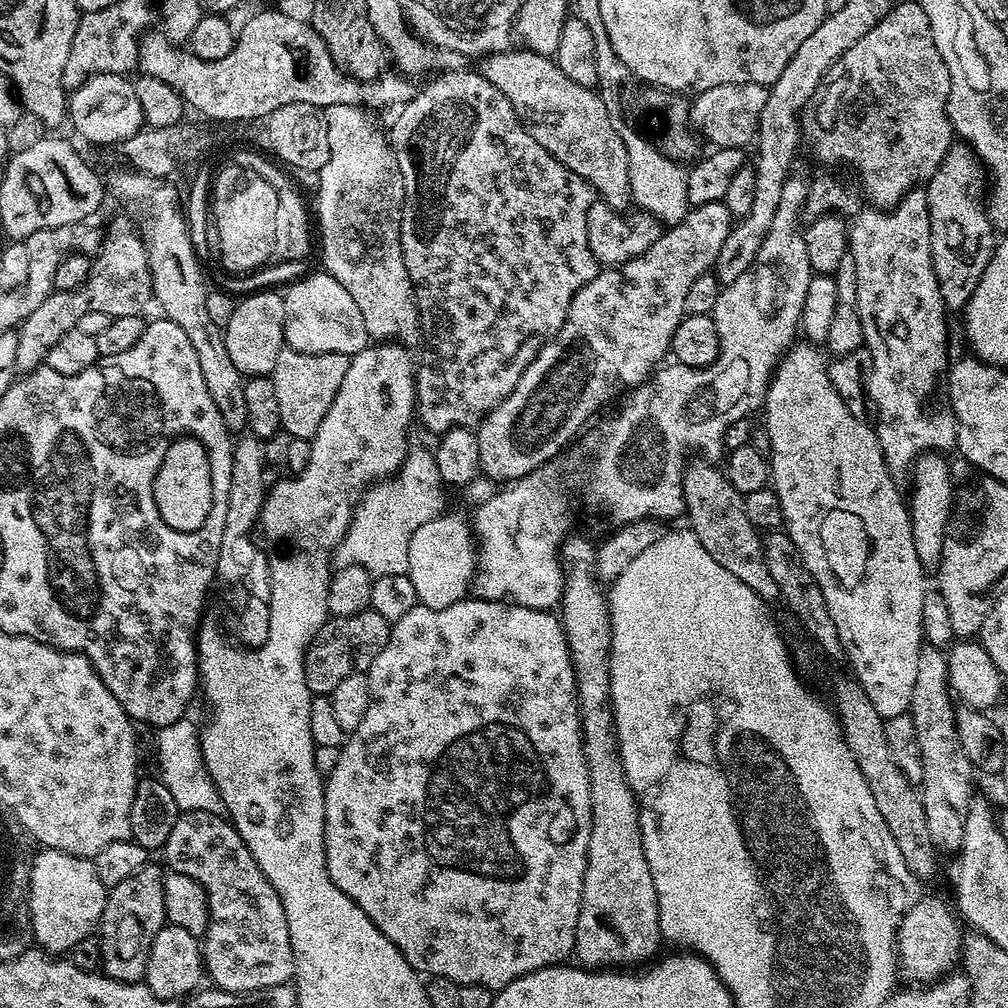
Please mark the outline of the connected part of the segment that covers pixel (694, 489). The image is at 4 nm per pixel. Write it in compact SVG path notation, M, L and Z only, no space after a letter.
M708 458L689 459L684 466L684 512L688 516L687 527L706 546L706 554L730 570L738 582L746 582L754 594L758 594L765 602L780 600L778 585L770 578L770 570L766 570L764 557L764 541L761 533L750 522L746 514L744 496L728 480L723 471L715 468L713 461Z

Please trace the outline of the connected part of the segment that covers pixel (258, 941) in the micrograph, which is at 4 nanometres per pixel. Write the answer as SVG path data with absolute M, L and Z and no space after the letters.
M206 810L181 812L178 822L174 822L174 830L170 830L170 838L166 838L162 855L171 871L197 880L208 896L208 928L202 937L202 951L207 979L212 979L215 987L224 992L253 992L293 979L296 967L282 902L231 820Z

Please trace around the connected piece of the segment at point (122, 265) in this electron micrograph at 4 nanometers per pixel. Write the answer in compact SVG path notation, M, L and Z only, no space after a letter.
M128 214L116 216L102 232L103 243L94 253L92 273L80 286L65 292L49 291L46 302L34 306L34 310L18 329L17 373L33 372L47 361L50 346L70 330L79 328L85 314L106 310L113 316L139 316L145 310L148 300L153 299L152 275L148 251L138 235L137 225Z

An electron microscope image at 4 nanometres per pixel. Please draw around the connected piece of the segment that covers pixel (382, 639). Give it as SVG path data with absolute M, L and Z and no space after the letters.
M371 610L329 618L304 652L306 686L312 695L331 697L338 682L343 682L350 674L367 672L374 658L382 654L382 646L386 646L389 627L390 621Z

